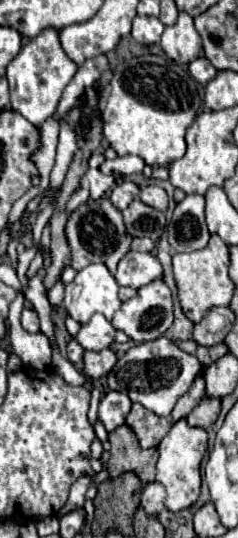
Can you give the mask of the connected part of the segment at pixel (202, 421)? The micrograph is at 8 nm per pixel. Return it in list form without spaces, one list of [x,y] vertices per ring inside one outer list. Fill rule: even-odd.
[[[204,397],[200,401],[200,405],[186,417],[190,427],[202,427],[202,429],[210,429],[212,423],[218,419],[220,413],[220,399],[210,399]]]

